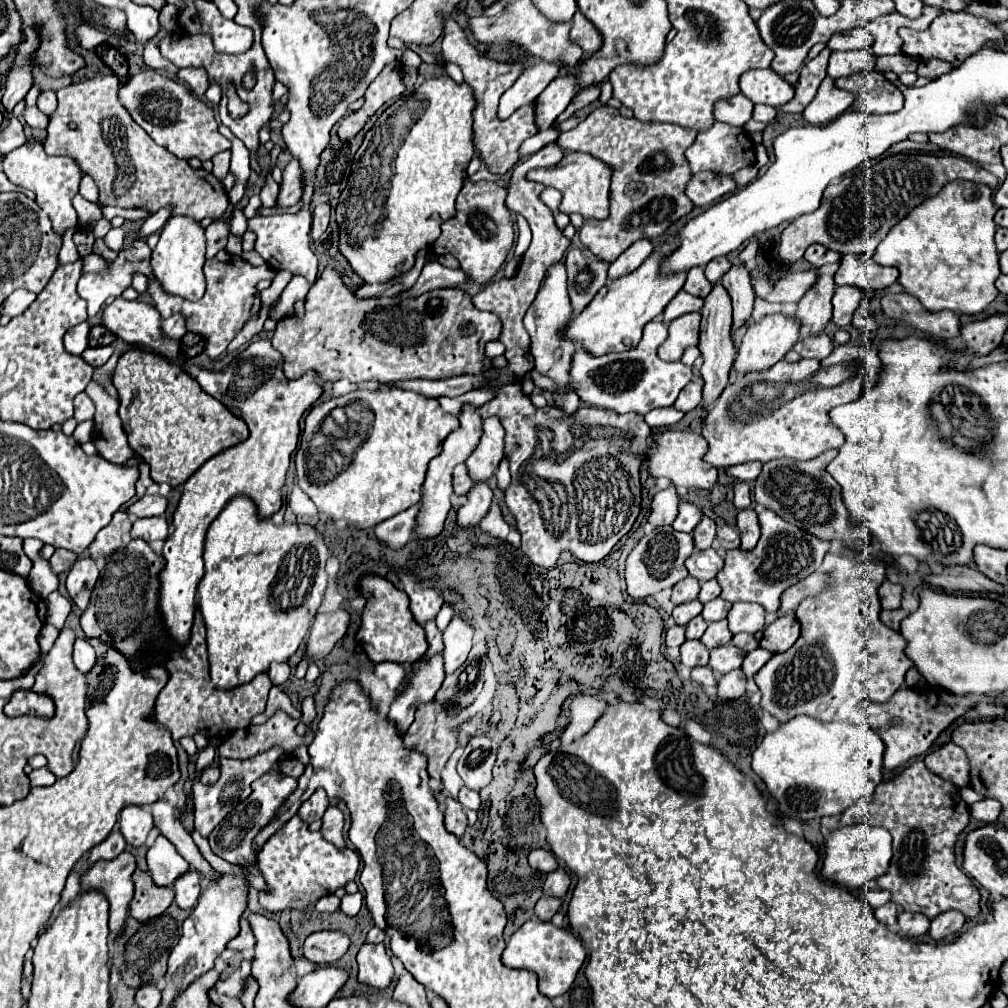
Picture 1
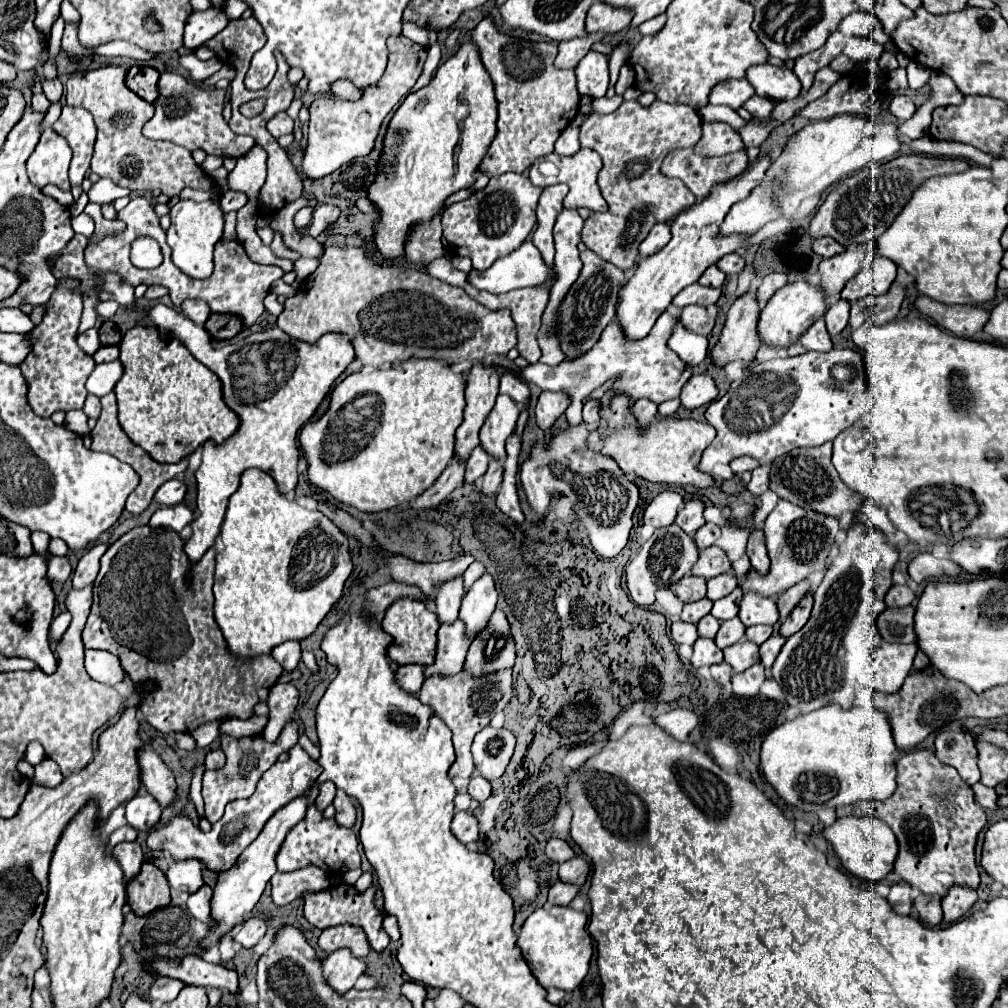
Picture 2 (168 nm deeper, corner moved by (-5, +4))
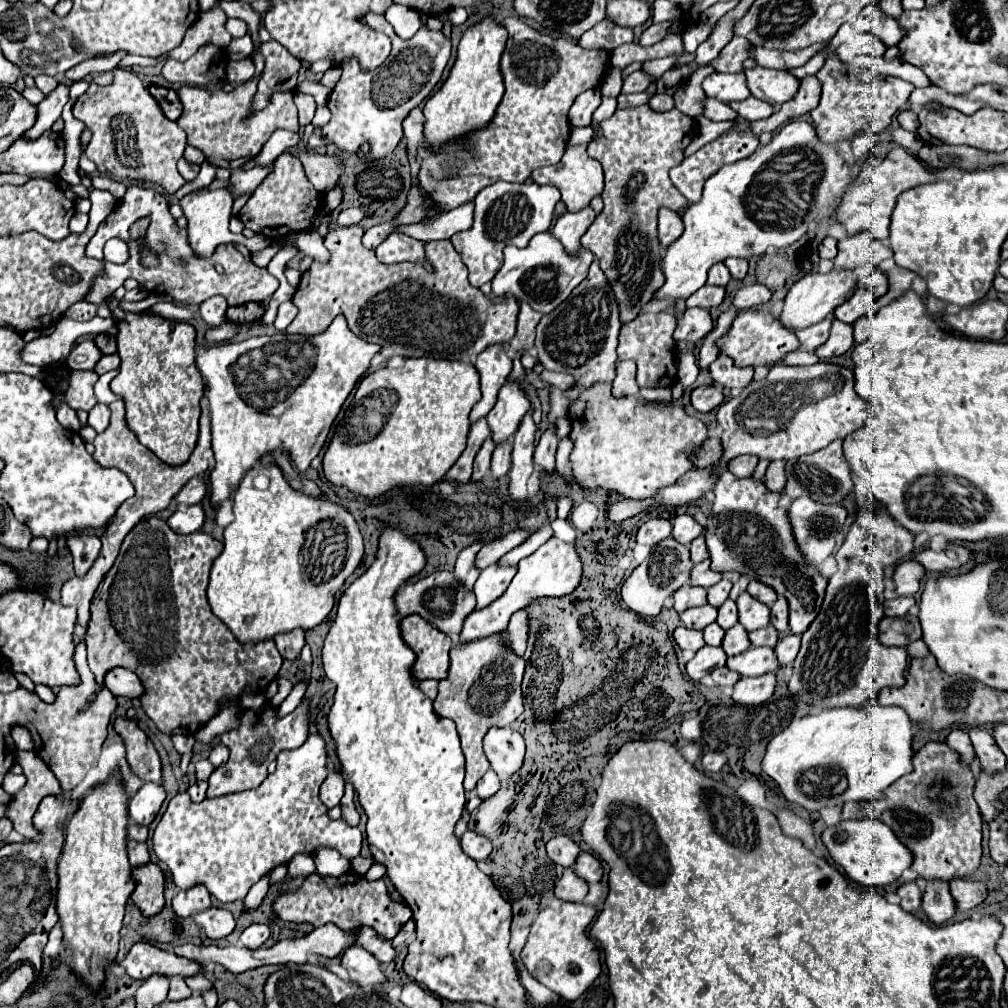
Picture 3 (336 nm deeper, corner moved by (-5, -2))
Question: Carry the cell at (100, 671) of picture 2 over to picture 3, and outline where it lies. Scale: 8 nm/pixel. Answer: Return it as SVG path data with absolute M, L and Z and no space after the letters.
M112 668L108 670L104 678L104 686L114 694L114 696L124 696L124 698L138 698L142 694L142 682L138 676L126 668Z

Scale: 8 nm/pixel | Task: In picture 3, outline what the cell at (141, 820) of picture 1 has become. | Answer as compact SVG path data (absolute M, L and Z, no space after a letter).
M146 782L138 790L138 794L130 800L130 806L128 806L130 820L134 820L140 826L150 826L150 822L156 818L156 814L160 810L164 798L166 798L164 786Z

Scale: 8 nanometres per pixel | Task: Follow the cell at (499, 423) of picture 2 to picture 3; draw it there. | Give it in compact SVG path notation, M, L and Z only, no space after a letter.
M506 382L498 392L496 406L486 416L490 426L490 438L494 444L502 444L512 438L520 428L524 414L530 410L530 402L516 382Z

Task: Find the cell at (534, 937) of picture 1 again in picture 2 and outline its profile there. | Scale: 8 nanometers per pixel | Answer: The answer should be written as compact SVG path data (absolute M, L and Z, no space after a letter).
M552 906L550 910L538 908L524 922L522 932L518 936L518 946L534 978L544 988L560 988L572 992L588 974L594 948L592 936L586 930L586 922L586 912L578 912L570 906Z

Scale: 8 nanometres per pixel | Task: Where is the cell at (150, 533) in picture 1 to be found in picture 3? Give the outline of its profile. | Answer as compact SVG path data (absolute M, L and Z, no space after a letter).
M200 504L178 508L166 522L168 522L168 526L174 532L178 532L178 534L190 534L190 532L200 530L200 526L204 522L204 510L202 510Z

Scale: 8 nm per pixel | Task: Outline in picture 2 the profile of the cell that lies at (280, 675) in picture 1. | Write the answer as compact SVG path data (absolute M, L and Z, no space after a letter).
M284 642L272 650L272 656L282 664L286 672L292 672L300 662L300 642Z

